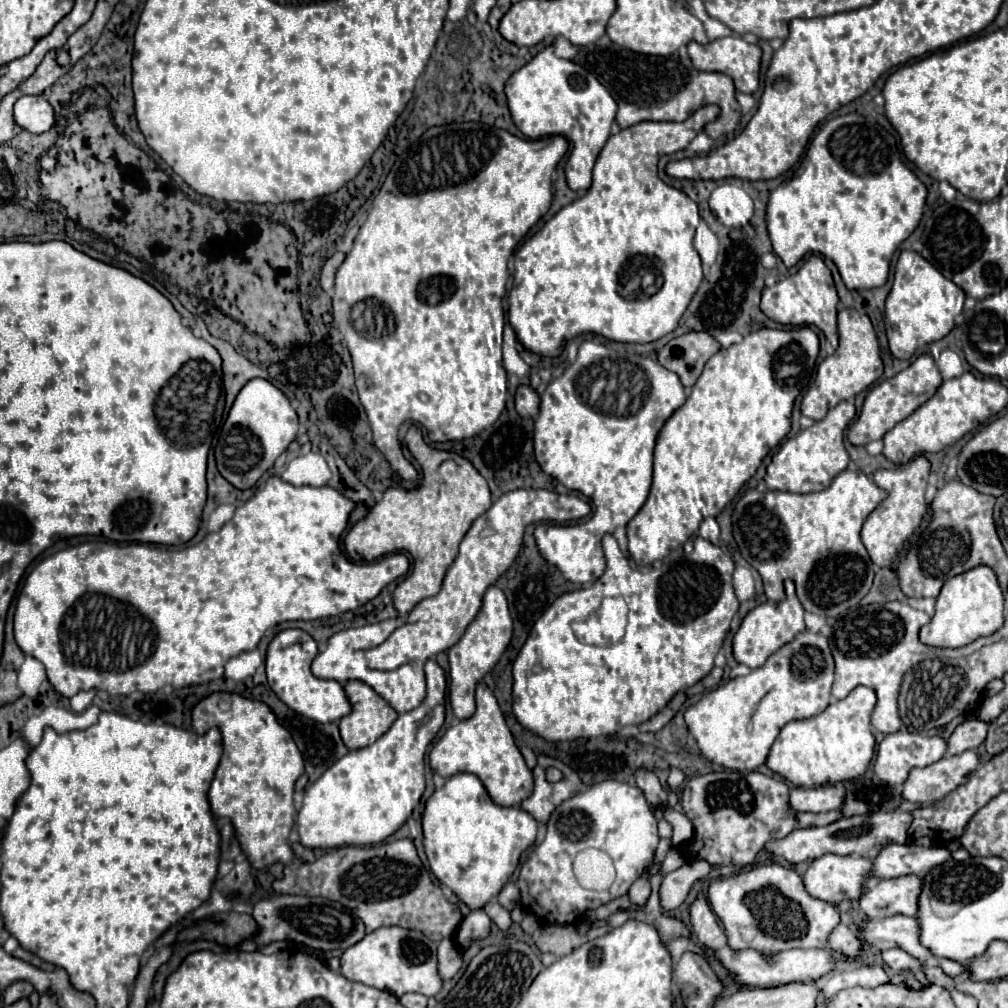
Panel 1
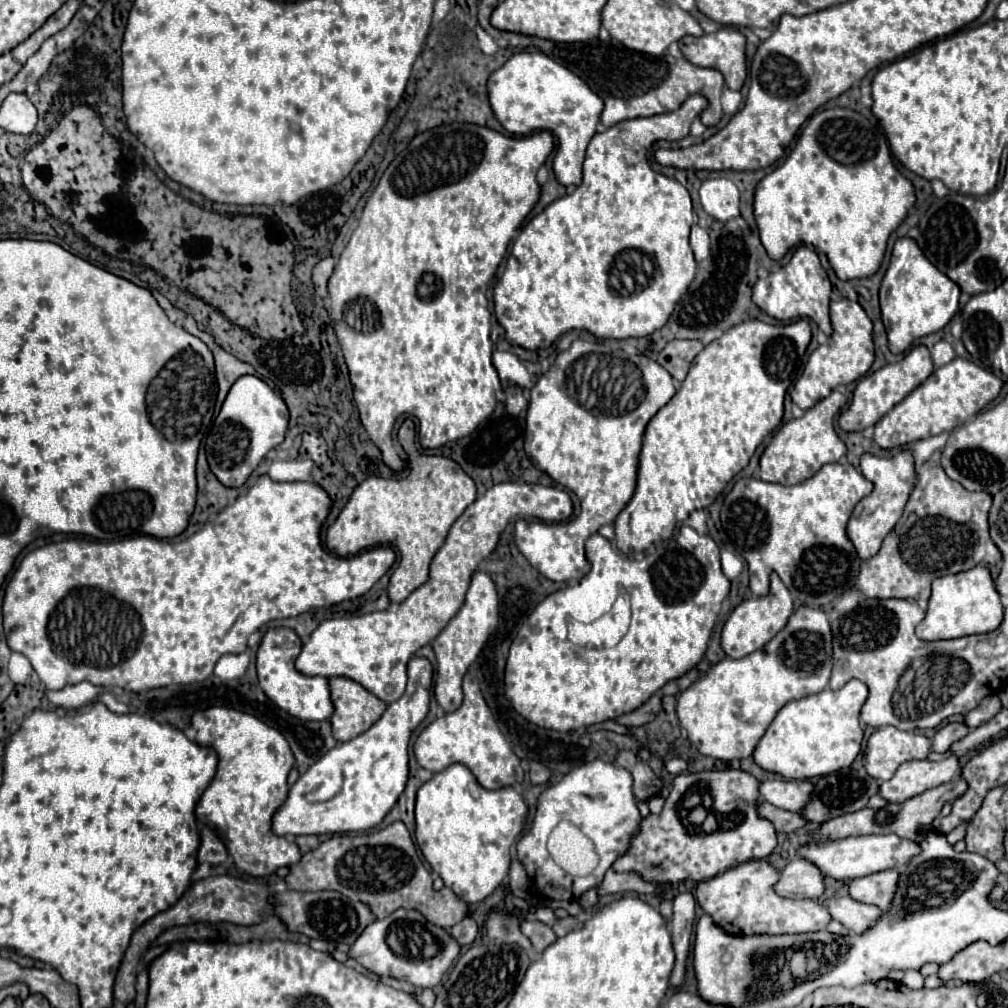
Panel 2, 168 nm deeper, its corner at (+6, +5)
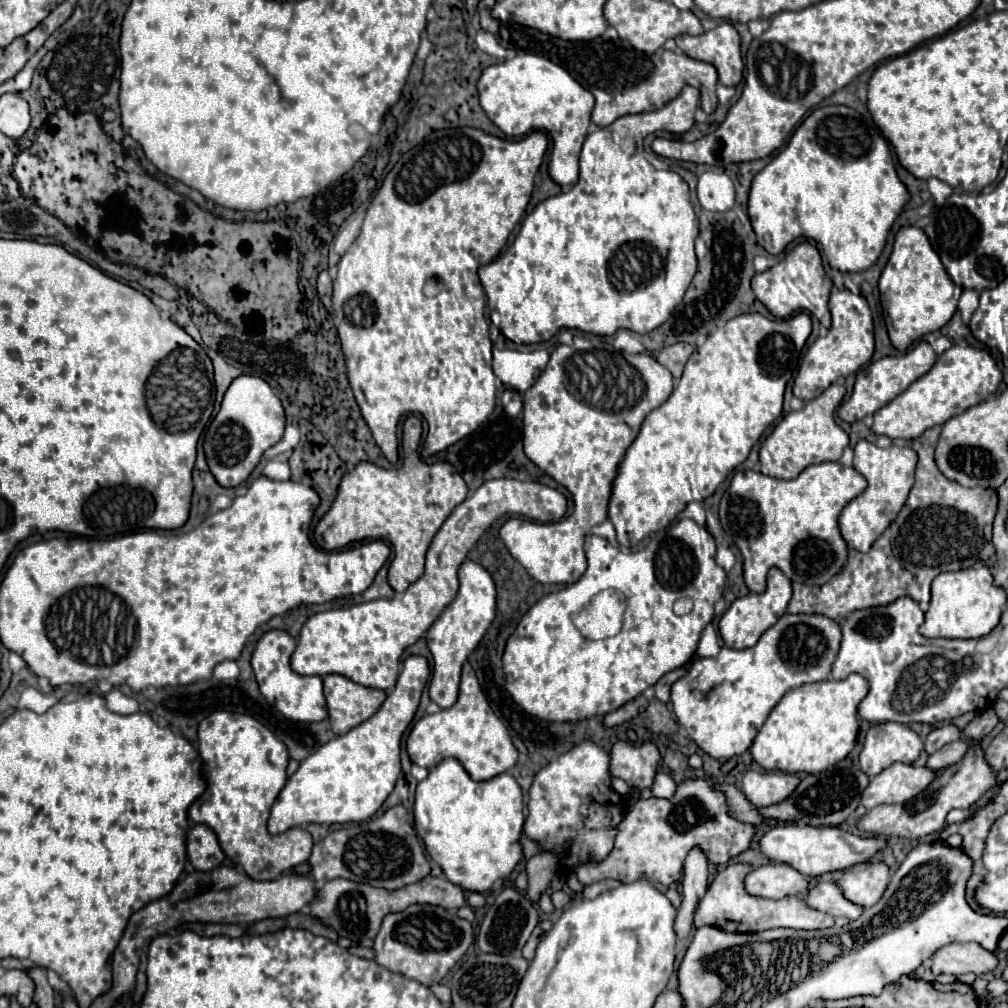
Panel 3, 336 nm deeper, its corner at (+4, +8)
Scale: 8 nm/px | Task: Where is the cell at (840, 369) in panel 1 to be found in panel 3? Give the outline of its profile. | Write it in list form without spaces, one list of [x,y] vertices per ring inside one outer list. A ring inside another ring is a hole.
[[[836,290],[830,294],[830,312],[832,326],[824,338],[818,338],[806,352],[798,376],[794,380],[794,396],[808,402],[820,396],[830,384],[838,378],[846,378],[858,372],[864,364],[872,360],[874,354],[874,326],[872,312],[868,302],[860,294],[852,294],[850,290]]]

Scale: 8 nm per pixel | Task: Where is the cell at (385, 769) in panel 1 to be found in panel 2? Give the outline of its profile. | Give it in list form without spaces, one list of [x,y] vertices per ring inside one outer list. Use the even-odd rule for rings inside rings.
[[[412,657],[408,661],[408,685],[404,695],[390,703],[368,731],[346,743],[338,743],[298,777],[272,817],[272,831],[276,835],[296,837],[368,831],[376,827],[406,787],[408,743],[412,731],[428,713],[430,685],[430,661],[424,657]]]

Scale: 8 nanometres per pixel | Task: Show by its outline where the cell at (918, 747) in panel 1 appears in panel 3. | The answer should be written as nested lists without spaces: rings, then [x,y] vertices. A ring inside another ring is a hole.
[[[898,722],[874,724],[860,752],[860,766],[874,778],[894,762],[916,762],[922,750],[922,738],[908,726]]]

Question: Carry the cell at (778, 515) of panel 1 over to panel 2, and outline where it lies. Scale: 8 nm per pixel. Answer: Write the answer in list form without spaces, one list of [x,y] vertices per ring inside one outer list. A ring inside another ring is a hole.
[[[828,463],[810,479],[790,487],[742,477],[724,497],[722,529],[748,563],[754,595],[768,593],[770,571],[780,575],[794,599],[810,607],[830,603],[840,591],[844,593],[856,583],[860,559],[844,529],[856,503],[874,485],[852,465],[840,463]]]

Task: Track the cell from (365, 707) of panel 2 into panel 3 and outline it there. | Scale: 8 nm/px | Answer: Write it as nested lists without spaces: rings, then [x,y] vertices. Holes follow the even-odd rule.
[[[328,674],[324,676],[324,696],[328,700],[332,732],[340,736],[368,720],[384,702],[386,692],[366,688],[340,674]]]

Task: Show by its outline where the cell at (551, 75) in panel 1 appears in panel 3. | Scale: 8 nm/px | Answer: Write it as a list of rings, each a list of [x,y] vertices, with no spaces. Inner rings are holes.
[[[518,52],[502,64],[488,66],[478,80],[480,106],[488,118],[508,136],[542,130],[552,136],[554,148],[550,158],[550,176],[556,184],[568,186],[578,180],[580,150],[588,134],[594,96],[582,88],[562,66],[534,52]]]

